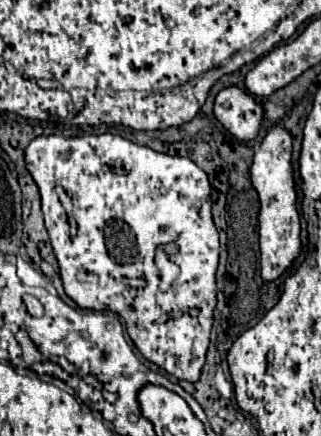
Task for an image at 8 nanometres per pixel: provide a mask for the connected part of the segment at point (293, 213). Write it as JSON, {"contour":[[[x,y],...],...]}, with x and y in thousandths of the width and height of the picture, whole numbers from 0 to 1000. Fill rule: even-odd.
{"contour":[[[835,298],[779,385],[785,422],[810,450],[810,610],[829,647],[860,642],[935,583],[935,495],[910,408],[910,317],[891,298]]]}

